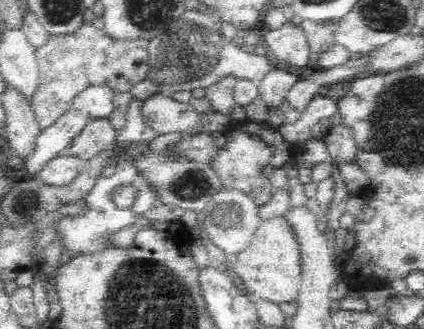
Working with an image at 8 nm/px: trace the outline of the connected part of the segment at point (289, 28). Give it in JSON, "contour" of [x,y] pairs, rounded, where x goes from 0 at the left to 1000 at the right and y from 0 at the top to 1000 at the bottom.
{"contour":[[[686,64],[656,91],[618,91],[618,131],[653,204],[719,204],[729,188],[729,134],[715,91]]]}

